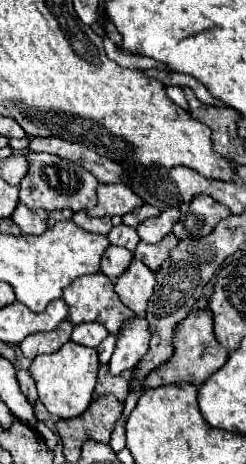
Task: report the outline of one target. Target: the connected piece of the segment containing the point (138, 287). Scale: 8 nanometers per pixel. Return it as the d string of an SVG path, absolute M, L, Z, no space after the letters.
M133 258L131 266L127 266L127 270L117 278L115 292L129 310L133 310L137 316L143 316L147 302L153 294L153 286L153 272L143 266L143 262Z

